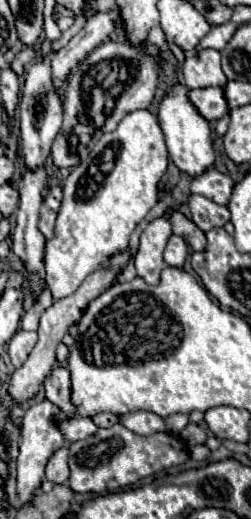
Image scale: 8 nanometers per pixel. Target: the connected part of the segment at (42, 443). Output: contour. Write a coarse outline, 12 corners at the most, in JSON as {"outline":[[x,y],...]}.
{"outline":[[43,399],[25,411],[17,493],[31,503],[49,457],[65,445],[61,409]]}

